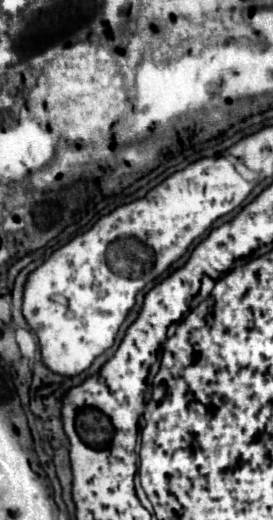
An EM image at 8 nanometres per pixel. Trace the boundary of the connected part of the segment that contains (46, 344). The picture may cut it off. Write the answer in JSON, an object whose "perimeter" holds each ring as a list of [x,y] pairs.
{"perimeter":[[[224,156],[202,158],[188,168],[174,172],[144,198],[124,204],[102,216],[88,232],[52,252],[44,264],[28,274],[22,296],[22,314],[38,336],[44,364],[62,376],[76,376],[86,370],[96,356],[114,344],[114,336],[128,310],[134,306],[134,296],[138,290],[160,276],[172,262],[176,262],[188,250],[188,246],[212,226],[214,220],[240,206],[254,186],[256,182],[242,180],[232,162]]]}

